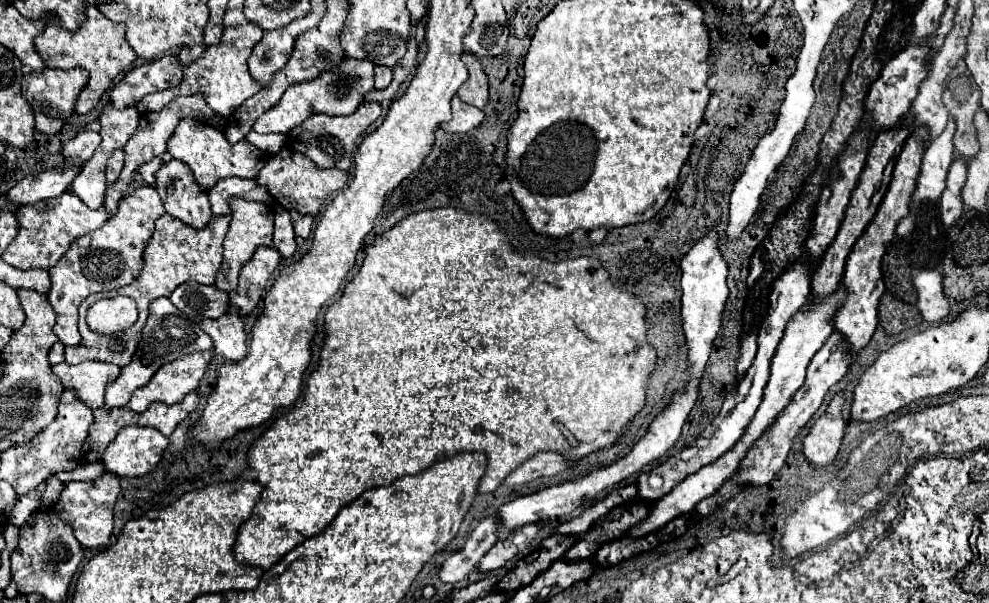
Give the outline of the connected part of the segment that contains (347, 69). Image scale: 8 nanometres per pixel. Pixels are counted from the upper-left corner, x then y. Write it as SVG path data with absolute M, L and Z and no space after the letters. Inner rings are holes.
M346 57L342 61L342 65L336 67L334 71L322 73L320 77L316 77L312 81L298 83L298 85L286 89L282 99L254 123L254 131L288 133L292 127L300 125L304 119L308 119L310 115L316 115L316 113L330 113L330 115L354 113L360 107L360 103L364 101L364 95L372 89L374 89L374 63L370 63L368 59Z

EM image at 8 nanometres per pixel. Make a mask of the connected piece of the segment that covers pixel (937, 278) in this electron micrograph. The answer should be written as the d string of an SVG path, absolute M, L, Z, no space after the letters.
M920 269L914 277L914 285L918 291L918 311L924 321L940 323L950 313L950 301L942 291L942 273Z

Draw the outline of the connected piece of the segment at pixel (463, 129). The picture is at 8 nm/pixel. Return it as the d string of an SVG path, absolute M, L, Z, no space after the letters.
M458 95L452 99L452 119L442 123L442 129L448 133L468 133L476 129L484 119L484 111L472 105L466 105Z

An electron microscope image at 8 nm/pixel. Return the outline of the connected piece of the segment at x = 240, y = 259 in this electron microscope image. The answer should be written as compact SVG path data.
M240 197L230 199L230 205L232 205L232 221L230 221L230 229L224 239L224 261L218 271L218 279L216 279L216 287L226 293L230 293L238 287L240 269L252 259L254 251L260 245L268 245L268 247L272 245L272 233L274 233L274 211L270 205L246 201Z

